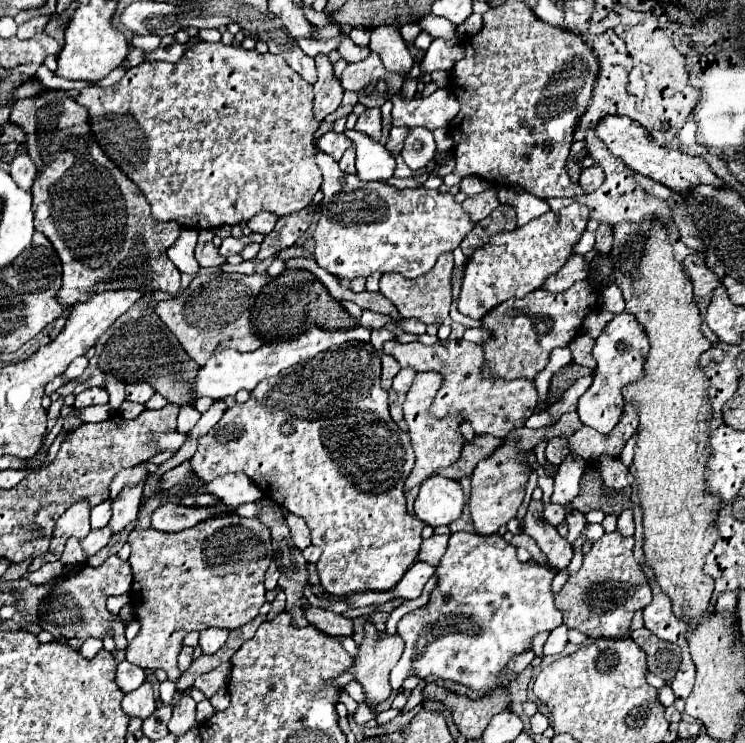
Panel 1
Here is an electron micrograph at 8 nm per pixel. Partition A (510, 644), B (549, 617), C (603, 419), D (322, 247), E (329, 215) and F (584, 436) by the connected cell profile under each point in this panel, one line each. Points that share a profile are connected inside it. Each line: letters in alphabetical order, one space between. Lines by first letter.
A B
C
D E
F

